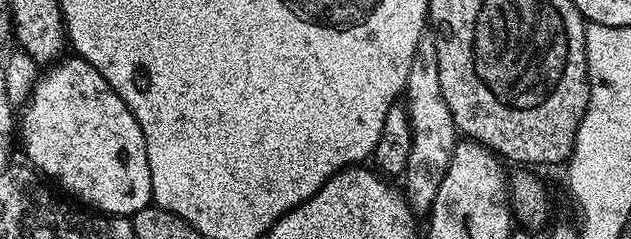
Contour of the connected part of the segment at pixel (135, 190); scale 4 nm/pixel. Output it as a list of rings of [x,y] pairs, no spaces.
[[[73,54],[70,57],[70,60],[54,63],[46,71],[50,72],[38,79],[33,85],[33,95],[24,105],[22,112],[25,113],[22,116],[20,113],[19,140],[25,143],[25,156],[30,160],[26,161],[42,177],[58,180],[71,195],[82,200],[82,205],[101,214],[132,218],[139,210],[150,207],[153,198],[143,130],[135,114],[131,114],[123,98],[115,94],[107,78],[103,78],[103,74],[99,74],[99,70],[95,70],[95,66],[88,64],[82,56]]]

